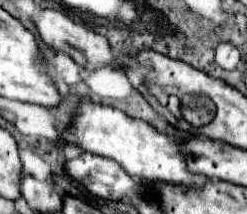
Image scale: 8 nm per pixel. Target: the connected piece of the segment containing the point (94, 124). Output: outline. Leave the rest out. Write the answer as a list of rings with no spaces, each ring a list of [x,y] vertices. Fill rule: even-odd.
[[[84,101],[82,109],[78,111],[78,115],[74,119],[72,131],[64,133],[62,141],[76,145],[88,153],[114,159],[128,171],[130,177],[146,181],[146,183],[172,183],[178,187],[198,191],[210,181],[206,175],[190,173],[186,169],[188,155],[182,151],[182,141],[170,139],[168,135],[154,129],[150,123],[146,123],[142,119],[132,119],[114,107],[94,105],[90,101]]]

